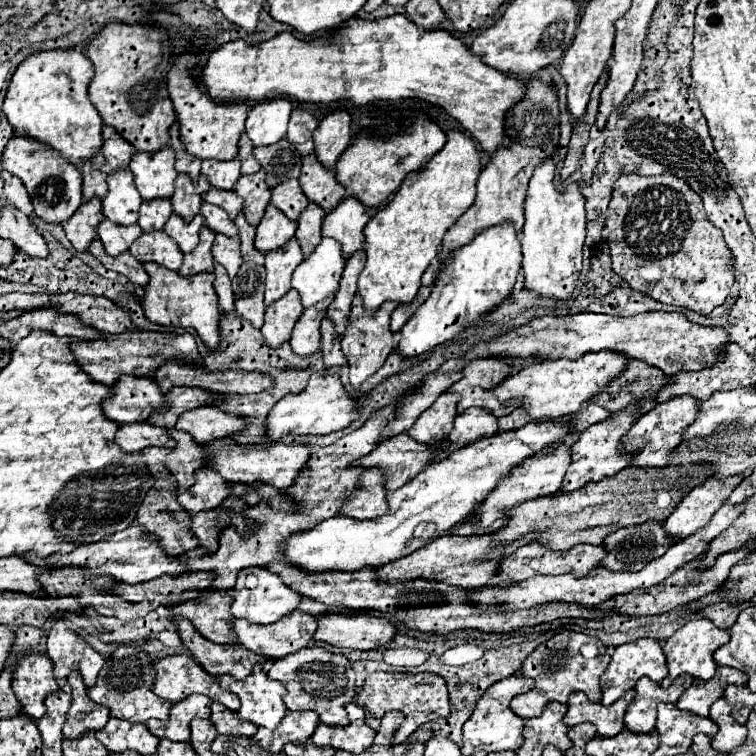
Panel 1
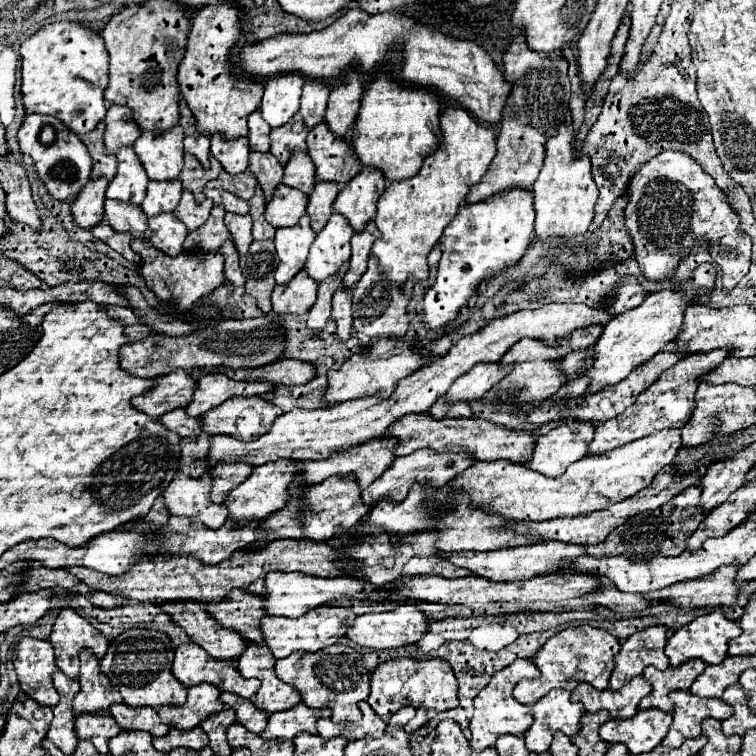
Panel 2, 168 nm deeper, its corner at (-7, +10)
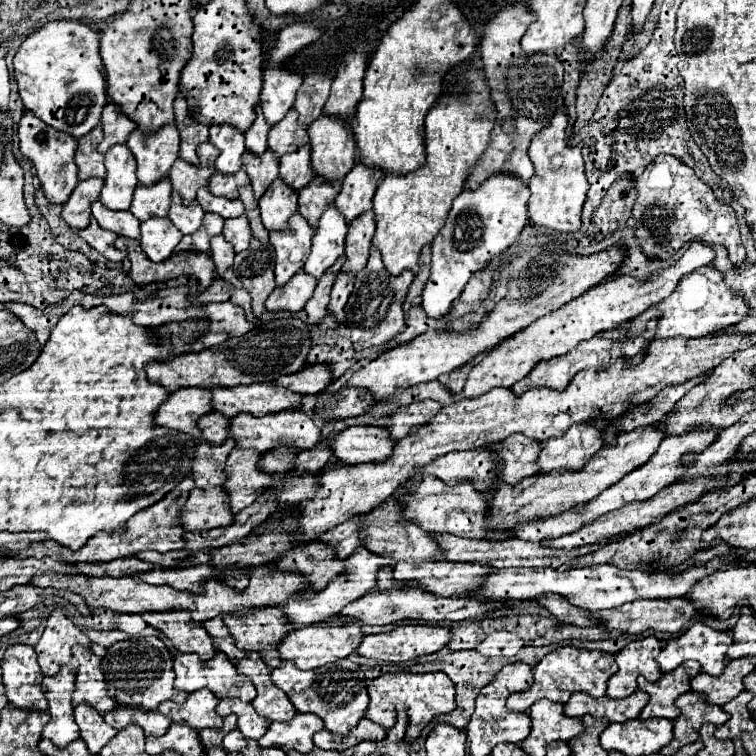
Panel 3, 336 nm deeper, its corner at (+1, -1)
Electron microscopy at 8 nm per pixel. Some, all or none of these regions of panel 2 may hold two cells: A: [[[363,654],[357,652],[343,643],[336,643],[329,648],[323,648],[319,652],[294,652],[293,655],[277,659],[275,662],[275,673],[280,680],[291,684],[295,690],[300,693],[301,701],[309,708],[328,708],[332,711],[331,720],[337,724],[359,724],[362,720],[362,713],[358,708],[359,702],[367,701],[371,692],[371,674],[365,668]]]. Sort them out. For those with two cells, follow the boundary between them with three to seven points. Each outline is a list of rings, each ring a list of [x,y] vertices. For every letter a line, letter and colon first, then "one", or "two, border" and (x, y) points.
A: one

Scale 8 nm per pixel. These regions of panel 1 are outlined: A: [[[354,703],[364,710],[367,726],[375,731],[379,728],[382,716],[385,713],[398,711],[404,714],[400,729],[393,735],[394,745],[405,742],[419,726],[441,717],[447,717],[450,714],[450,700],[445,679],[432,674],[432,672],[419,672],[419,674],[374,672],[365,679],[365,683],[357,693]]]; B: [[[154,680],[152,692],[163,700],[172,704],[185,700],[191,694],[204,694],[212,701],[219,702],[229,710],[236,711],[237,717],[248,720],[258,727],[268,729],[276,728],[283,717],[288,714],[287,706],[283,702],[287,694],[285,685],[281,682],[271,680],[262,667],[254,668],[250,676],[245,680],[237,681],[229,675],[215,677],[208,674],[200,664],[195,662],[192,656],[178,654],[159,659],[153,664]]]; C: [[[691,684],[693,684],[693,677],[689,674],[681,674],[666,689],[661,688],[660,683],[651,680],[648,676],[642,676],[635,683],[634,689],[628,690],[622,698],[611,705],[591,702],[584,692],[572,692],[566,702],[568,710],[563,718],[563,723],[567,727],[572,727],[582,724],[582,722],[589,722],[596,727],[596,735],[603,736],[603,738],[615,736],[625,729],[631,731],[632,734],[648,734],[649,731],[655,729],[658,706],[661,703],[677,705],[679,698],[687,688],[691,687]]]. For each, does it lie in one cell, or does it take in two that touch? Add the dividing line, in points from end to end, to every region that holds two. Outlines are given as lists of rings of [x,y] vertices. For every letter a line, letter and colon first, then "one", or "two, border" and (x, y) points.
A: one
B: two, border (219, 678), (219, 686), (222, 689), (232, 691), (238, 698), (239, 706), (236, 711)
C: two, border (634, 688), (635, 695), (630, 701), (623, 718), (626, 728)

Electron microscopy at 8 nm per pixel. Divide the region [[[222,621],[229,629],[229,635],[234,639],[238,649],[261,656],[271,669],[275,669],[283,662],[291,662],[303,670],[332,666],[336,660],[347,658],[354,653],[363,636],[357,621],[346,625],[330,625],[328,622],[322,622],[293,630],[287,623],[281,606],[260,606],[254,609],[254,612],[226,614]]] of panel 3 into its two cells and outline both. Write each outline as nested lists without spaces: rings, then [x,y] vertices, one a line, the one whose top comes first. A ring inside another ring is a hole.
[[[260,606],[254,609],[254,612],[226,614],[222,621],[229,629],[229,635],[234,639],[238,649],[261,656],[262,660],[265,661],[271,669],[275,669],[275,667],[283,663],[283,660],[280,659],[277,645],[281,643],[287,633],[292,632],[293,629],[290,624],[287,623],[281,606]]]
[[[357,621],[346,625],[330,625],[328,622],[322,622],[288,632],[281,643],[278,643],[277,650],[283,662],[291,662],[299,669],[314,670],[322,666],[332,666],[336,660],[347,658],[357,650],[362,642],[362,636],[363,633]]]

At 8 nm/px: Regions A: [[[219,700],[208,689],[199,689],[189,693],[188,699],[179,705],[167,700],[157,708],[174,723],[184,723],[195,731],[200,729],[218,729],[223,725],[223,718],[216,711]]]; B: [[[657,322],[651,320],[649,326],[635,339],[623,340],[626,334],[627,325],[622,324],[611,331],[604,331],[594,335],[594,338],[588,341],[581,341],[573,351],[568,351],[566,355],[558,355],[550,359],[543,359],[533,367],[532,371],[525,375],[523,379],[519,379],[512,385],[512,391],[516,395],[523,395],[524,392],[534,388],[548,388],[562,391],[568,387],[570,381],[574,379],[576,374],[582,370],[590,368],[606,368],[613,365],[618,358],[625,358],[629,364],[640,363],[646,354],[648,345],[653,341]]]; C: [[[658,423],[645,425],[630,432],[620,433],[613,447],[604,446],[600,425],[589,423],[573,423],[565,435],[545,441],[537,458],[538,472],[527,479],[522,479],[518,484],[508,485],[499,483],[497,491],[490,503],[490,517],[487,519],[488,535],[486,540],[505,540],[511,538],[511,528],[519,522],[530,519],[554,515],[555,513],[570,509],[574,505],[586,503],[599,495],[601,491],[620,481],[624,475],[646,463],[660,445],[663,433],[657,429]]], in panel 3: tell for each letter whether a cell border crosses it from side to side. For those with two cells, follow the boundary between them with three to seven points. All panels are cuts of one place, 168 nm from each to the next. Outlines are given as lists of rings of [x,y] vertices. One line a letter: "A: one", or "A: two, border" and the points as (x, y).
A: one
B: one
C: two, border (603, 446), (581, 469), (552, 470), (549, 473), (538, 472)

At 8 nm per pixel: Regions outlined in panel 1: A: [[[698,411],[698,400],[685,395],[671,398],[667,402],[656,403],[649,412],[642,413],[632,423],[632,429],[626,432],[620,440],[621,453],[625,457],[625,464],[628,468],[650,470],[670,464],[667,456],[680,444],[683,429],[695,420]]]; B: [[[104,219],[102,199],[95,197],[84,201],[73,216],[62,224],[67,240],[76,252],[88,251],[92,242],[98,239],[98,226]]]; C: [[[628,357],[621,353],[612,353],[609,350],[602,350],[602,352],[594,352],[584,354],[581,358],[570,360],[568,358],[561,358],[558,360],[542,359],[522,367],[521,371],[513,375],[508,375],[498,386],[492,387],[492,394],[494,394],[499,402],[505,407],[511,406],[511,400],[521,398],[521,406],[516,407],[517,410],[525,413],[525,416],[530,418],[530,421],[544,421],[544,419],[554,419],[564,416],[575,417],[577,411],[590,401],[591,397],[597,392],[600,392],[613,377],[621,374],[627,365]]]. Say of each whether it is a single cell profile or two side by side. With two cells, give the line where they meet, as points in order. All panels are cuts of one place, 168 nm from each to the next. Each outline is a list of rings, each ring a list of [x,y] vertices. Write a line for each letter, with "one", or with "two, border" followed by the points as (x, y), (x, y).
A: one
B: one
C: one

